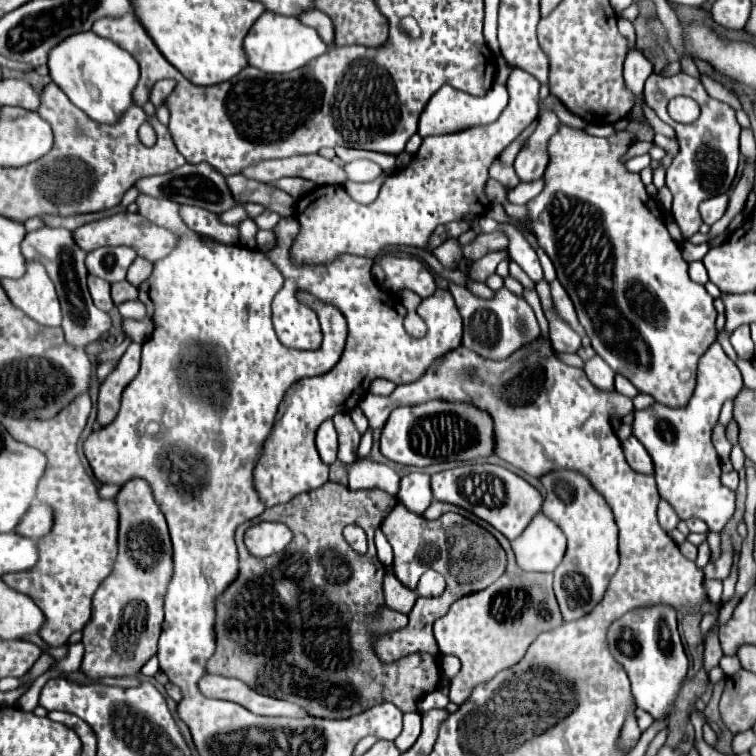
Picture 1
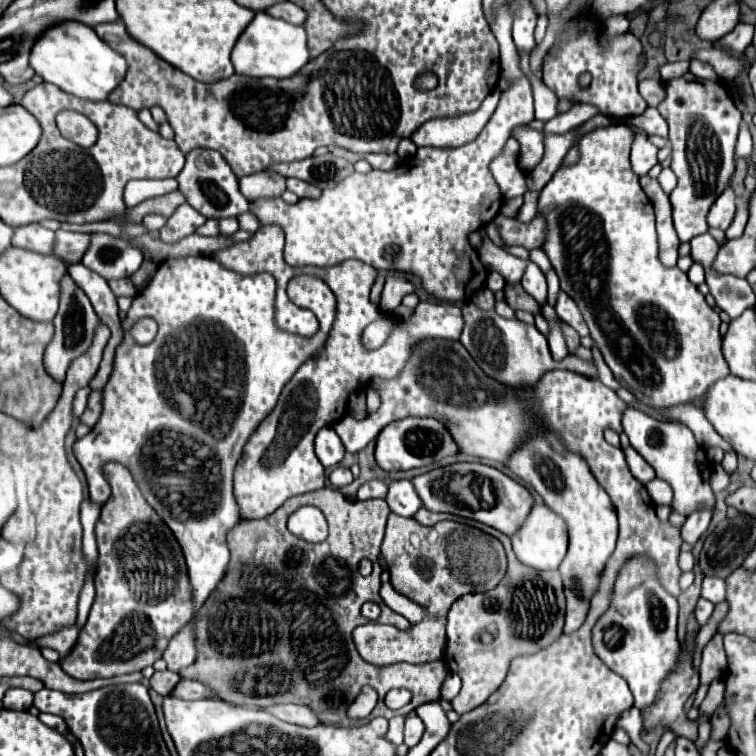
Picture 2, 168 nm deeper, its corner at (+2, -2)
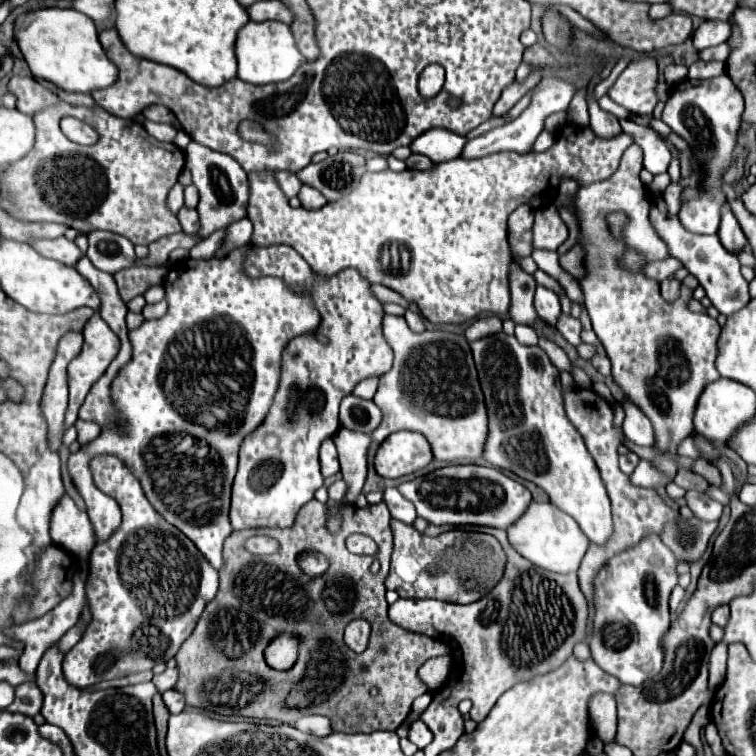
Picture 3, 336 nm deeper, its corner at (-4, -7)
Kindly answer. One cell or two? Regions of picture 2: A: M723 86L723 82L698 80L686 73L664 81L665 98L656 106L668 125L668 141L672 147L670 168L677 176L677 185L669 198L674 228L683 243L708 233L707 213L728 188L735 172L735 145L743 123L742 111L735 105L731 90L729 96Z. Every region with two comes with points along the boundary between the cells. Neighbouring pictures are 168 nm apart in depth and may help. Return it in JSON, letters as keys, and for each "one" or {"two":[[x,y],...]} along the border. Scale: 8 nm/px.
{"A":"one"}

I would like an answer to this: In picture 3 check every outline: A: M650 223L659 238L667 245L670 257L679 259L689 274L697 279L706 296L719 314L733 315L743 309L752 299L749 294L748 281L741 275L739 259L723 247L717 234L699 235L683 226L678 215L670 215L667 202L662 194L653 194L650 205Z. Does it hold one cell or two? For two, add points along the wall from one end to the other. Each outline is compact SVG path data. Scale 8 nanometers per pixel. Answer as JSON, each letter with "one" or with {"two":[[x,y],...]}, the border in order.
{"A":"one"}

